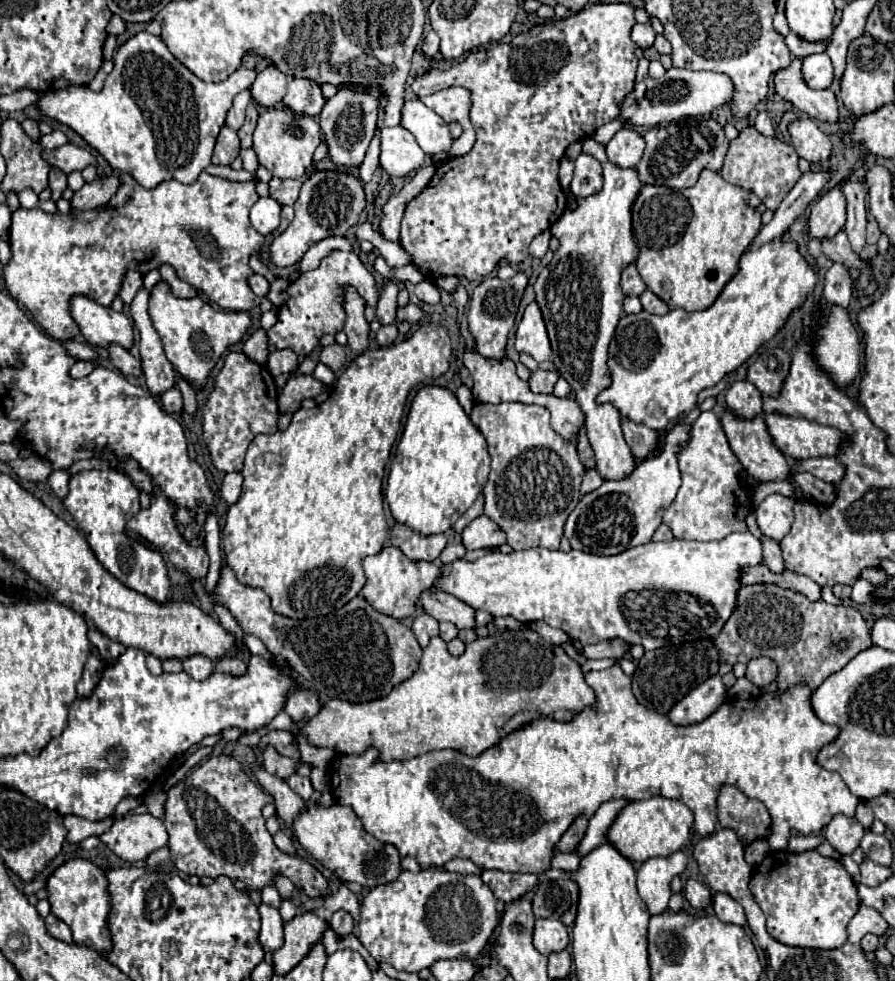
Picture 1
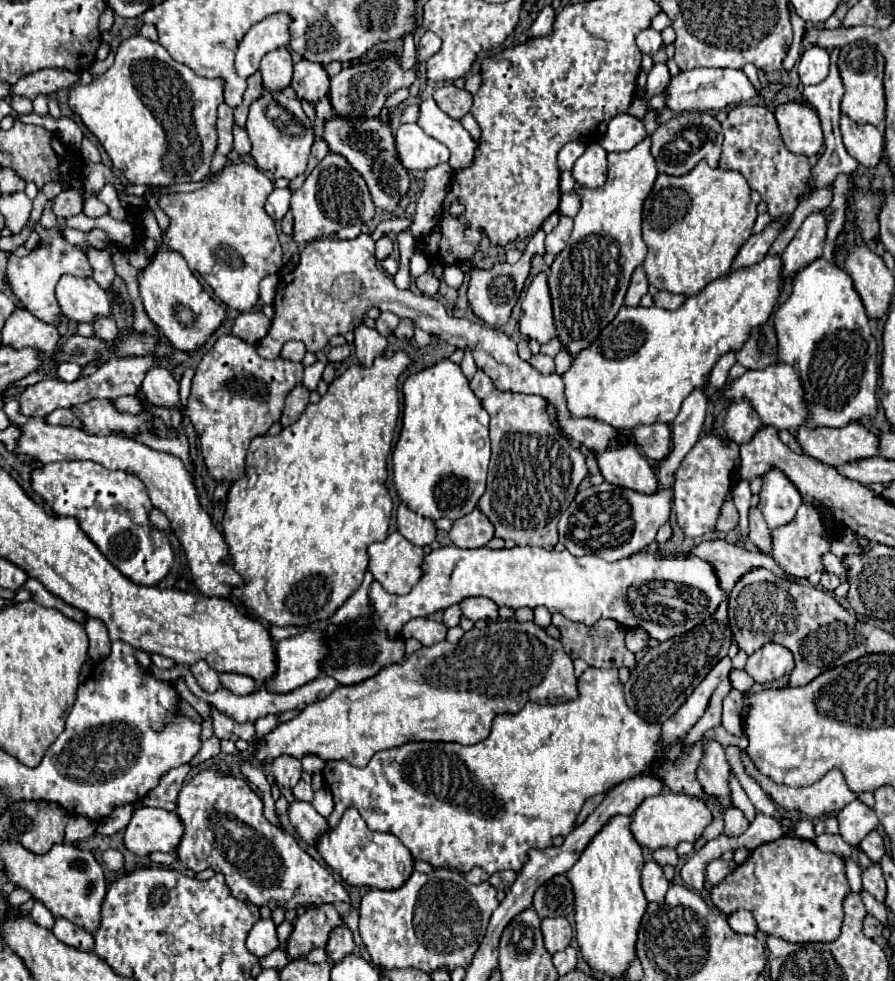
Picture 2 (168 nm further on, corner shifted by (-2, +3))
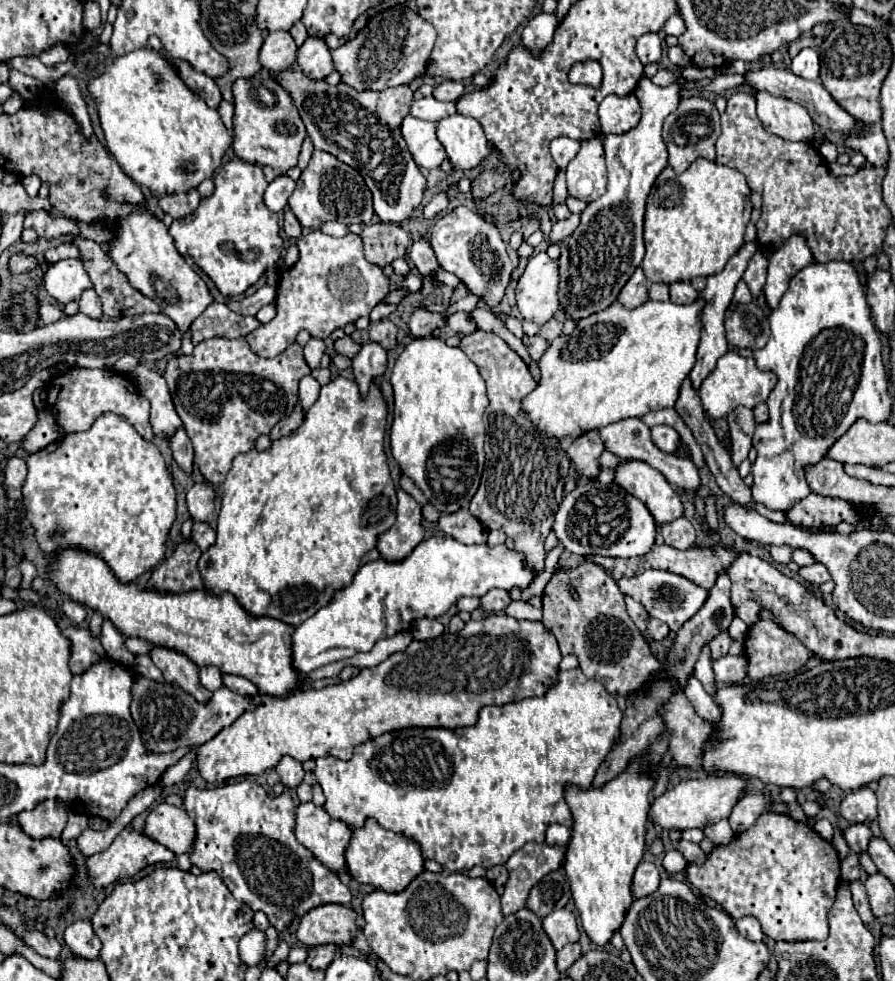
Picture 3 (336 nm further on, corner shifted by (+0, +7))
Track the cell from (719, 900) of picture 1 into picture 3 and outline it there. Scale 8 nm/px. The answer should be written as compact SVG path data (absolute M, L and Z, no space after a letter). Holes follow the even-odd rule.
M745 916L745 918L739 918L735 924L737 924L737 930L739 930L745 938L749 938L749 940L753 940L753 942L761 942L761 940L763 940L761 924L759 924L757 918Z

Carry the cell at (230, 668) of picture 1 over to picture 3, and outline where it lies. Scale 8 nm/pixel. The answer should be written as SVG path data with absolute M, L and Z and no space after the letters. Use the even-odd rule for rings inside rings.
M225 674L225 676L223 676L223 684L225 684L229 690L233 690L233 692L237 692L237 694L241 694L241 696L253 696L253 694L259 692L257 686L255 686L253 682L249 682L247 678L243 678L243 676Z

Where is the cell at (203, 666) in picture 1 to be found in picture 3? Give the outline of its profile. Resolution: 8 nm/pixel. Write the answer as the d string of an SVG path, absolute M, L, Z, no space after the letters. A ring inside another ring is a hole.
M203 666L201 672L199 672L199 676L201 676L201 684L203 684L209 692L215 692L217 688L223 686L223 680L221 680L223 674L221 674L219 668L215 668L215 666Z

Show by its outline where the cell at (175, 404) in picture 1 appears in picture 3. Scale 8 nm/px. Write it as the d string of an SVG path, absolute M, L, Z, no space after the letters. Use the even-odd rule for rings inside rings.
M179 428L179 430L173 434L173 438L169 440L169 444L171 444L173 458L175 458L175 462L179 464L179 468L181 468L185 474L191 476L191 472L193 472L193 446L191 446L191 440L189 440L189 436L185 434L185 430Z

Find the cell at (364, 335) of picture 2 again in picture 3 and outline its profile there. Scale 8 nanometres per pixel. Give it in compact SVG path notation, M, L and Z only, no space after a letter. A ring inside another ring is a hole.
M375 342L361 346L361 352L353 358L353 376L359 384L361 396L365 396L373 382L379 382L387 368L387 350Z

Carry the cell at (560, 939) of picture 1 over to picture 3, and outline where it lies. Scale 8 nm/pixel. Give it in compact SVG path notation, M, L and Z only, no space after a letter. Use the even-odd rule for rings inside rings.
M567 908L555 910L543 918L543 928L551 938L555 950L561 950L569 942L579 942L579 926L575 914Z

